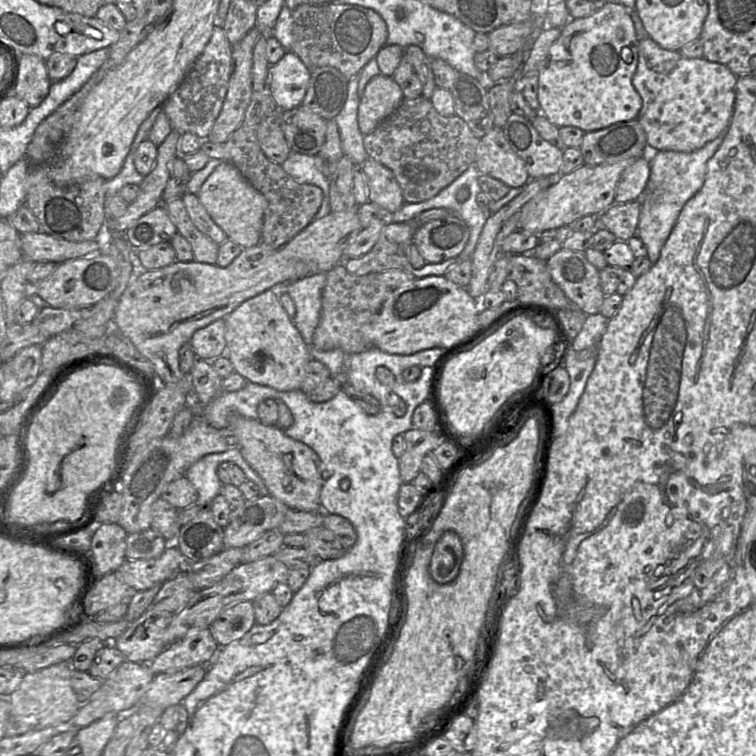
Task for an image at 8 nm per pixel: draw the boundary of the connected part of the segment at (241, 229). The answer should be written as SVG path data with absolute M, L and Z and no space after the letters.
M223 161L202 184L197 197L213 221L225 232L227 238L239 244L243 249L261 242L264 214L268 206L265 196L256 190L229 161Z

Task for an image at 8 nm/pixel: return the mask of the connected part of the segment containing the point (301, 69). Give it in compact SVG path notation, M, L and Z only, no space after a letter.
M292 51L268 69L269 86L280 110L291 110L302 105L307 92L311 71Z

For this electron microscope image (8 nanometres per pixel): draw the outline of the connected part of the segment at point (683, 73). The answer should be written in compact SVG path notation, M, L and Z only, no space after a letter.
M647 37L638 42L638 64L632 84L642 99L638 115L650 151L677 151L690 153L724 133L730 124L736 100L737 76L721 63L705 58L686 58L680 51L660 47Z

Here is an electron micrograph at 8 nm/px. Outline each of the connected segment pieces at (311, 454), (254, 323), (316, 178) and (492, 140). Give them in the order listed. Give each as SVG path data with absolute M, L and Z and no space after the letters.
M235 415L228 428L237 436L242 456L263 480L270 496L290 509L321 511L323 478L320 473L320 458L312 448L287 436L278 426L264 425L258 419Z
M272 289L244 301L224 321L226 355L237 373L247 381L278 391L300 389L305 367L312 357L292 318Z
M290 151L281 167L296 182L319 187L323 192L323 201L313 220L318 220L331 212L329 200L329 179L317 168L315 156Z
M494 126L479 139L475 165L481 174L499 179L509 187L523 187L530 177L524 162L513 151L503 129Z

